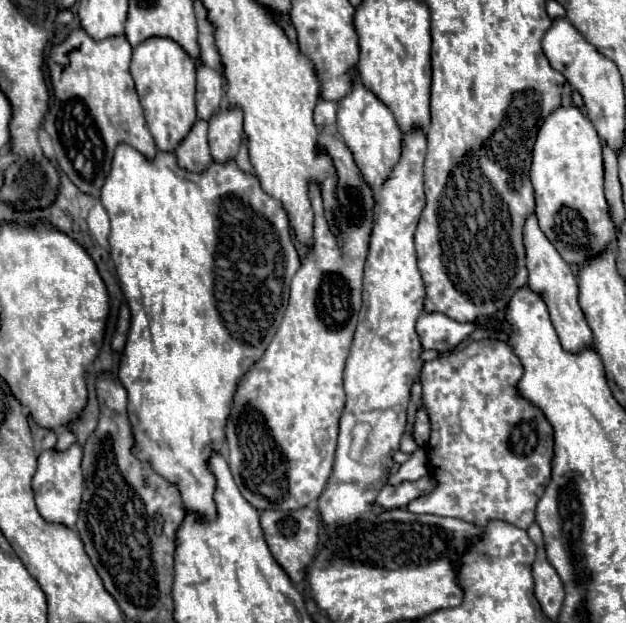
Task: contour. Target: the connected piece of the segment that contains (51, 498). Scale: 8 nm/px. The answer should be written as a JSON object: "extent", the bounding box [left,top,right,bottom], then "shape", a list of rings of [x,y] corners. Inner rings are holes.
{"extent":[33,443,83,527],"shape":[[[73,443],[63,453],[55,453],[53,449],[49,449],[39,455],[37,473],[33,477],[33,493],[35,493],[37,509],[45,521],[61,523],[65,527],[75,527],[75,521],[79,517],[79,507],[81,507],[81,493],[83,493],[81,457],[83,451],[77,443]]]}

